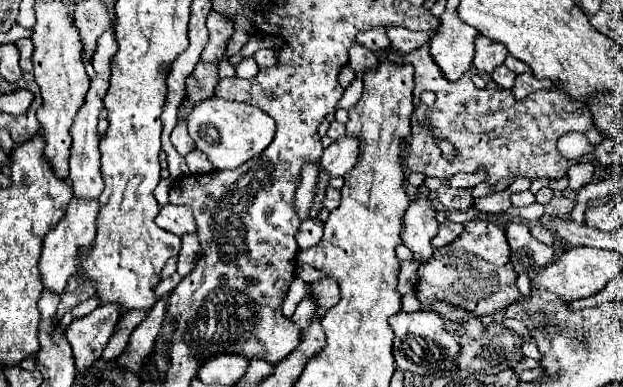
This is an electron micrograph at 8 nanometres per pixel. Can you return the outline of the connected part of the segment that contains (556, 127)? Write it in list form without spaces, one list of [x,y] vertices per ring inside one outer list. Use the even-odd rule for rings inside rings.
[[[422,44],[418,50],[412,50],[408,54],[400,54],[398,50],[388,52],[386,56],[390,62],[402,66],[412,64],[414,66],[414,112],[412,112],[412,126],[410,136],[404,142],[404,162],[412,172],[422,172],[426,176],[434,178],[450,178],[458,172],[478,172],[478,168],[484,168],[486,172],[486,184],[492,188],[492,192],[506,190],[516,178],[564,178],[568,168],[578,162],[594,162],[594,154],[586,154],[578,160],[568,160],[560,156],[556,150],[556,142],[566,132],[582,132],[586,134],[588,142],[592,146],[598,146],[604,136],[592,122],[590,110],[580,110],[574,102],[568,102],[560,90],[542,90],[532,92],[522,100],[512,98],[510,90],[502,90],[496,86],[496,82],[490,78],[490,74],[482,74],[486,80],[486,88],[478,90],[472,82],[472,74],[476,74],[476,68],[470,66],[462,74],[458,82],[450,82],[444,78],[442,70],[430,56],[430,44]],[[424,90],[432,90],[436,94],[436,104],[432,108],[426,108],[420,102],[420,94]],[[430,118],[432,132],[424,132],[420,128],[420,120]],[[434,136],[440,136],[448,140],[456,148],[454,160],[446,160],[442,156],[442,150],[436,146]]]

